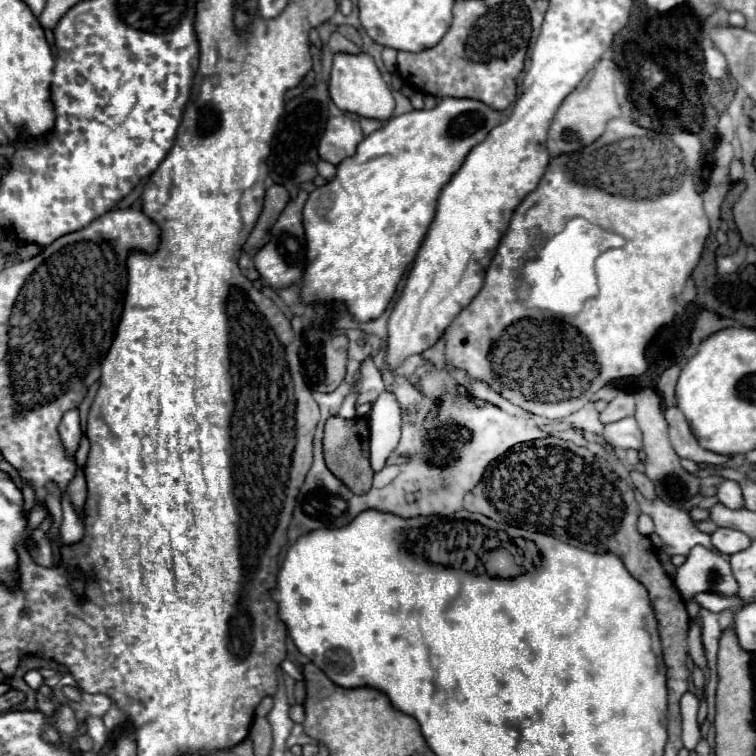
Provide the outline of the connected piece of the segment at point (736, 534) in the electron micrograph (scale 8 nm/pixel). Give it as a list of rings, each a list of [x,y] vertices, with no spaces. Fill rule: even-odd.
[[[717,527],[717,531],[711,535],[711,541],[713,541],[715,549],[725,555],[739,553],[739,551],[747,549],[747,545],[751,545],[751,539],[745,533],[737,531],[737,529],[727,529],[727,527]]]

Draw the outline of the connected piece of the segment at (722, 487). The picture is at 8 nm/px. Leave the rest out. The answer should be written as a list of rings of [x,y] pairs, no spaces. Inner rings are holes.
[[[723,479],[717,485],[717,499],[719,499],[719,503],[723,503],[729,509],[741,509],[743,507],[741,487],[739,487],[739,483],[735,483],[731,479]]]

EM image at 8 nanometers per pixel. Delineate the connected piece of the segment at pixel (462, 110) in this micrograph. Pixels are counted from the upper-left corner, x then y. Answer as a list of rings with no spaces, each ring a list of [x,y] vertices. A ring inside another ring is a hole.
[[[441,99],[433,109],[411,111],[389,119],[381,129],[365,137],[355,155],[337,165],[335,177],[311,191],[303,209],[303,227],[307,241],[307,267],[301,281],[301,301],[305,305],[341,301],[349,315],[359,321],[371,321],[383,315],[397,291],[405,269],[413,263],[421,241],[435,217],[435,201],[443,185],[457,173],[459,165],[487,133],[501,123],[501,113],[475,99]]]

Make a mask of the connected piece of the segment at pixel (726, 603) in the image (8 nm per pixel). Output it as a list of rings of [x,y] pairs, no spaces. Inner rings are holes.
[[[697,593],[693,597],[693,601],[699,607],[705,607],[709,611],[723,611],[723,609],[737,609],[741,607],[745,601],[739,601],[737,597],[719,597],[715,593]]]

